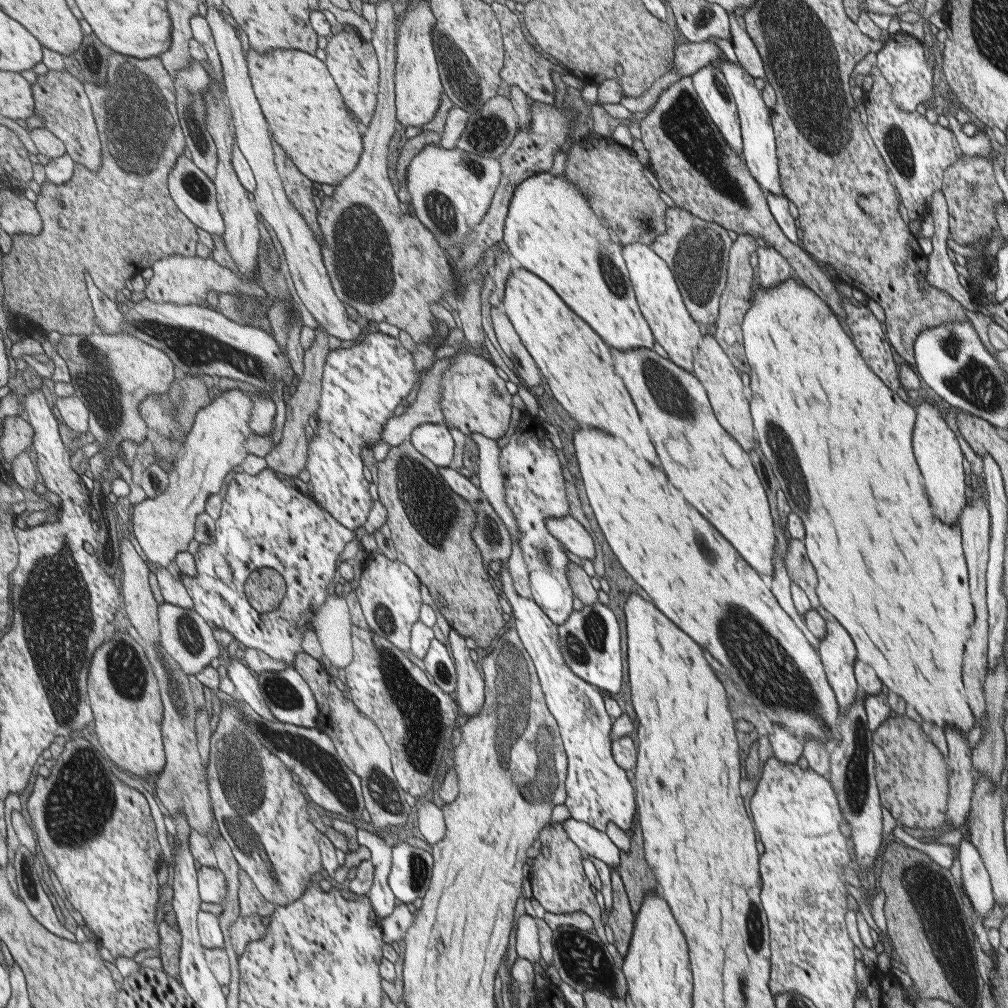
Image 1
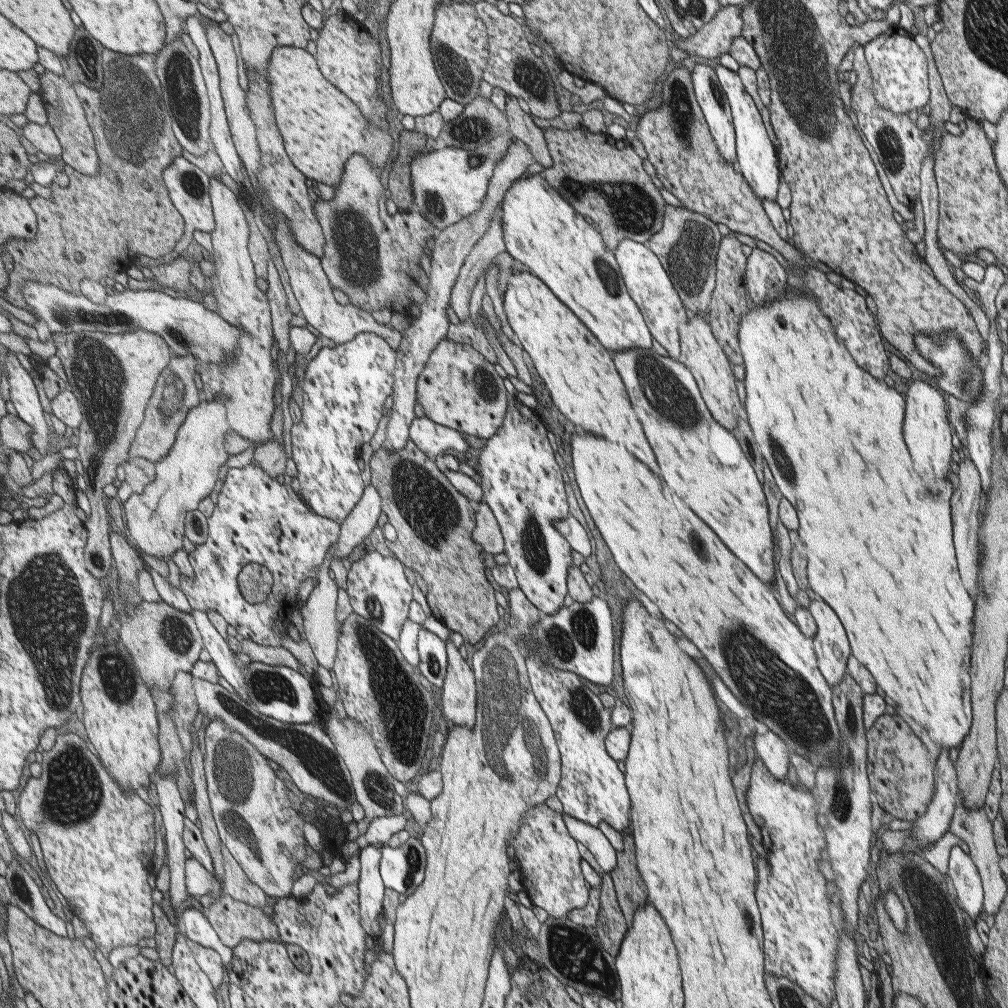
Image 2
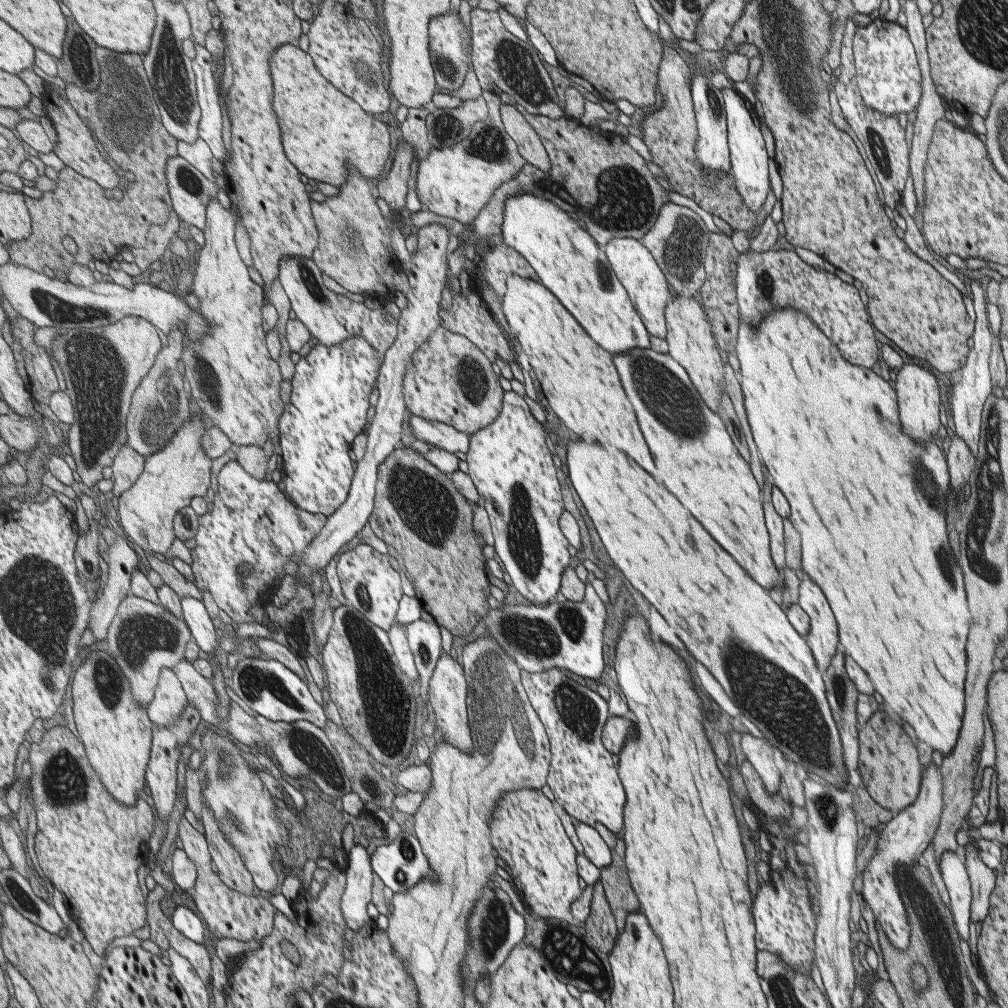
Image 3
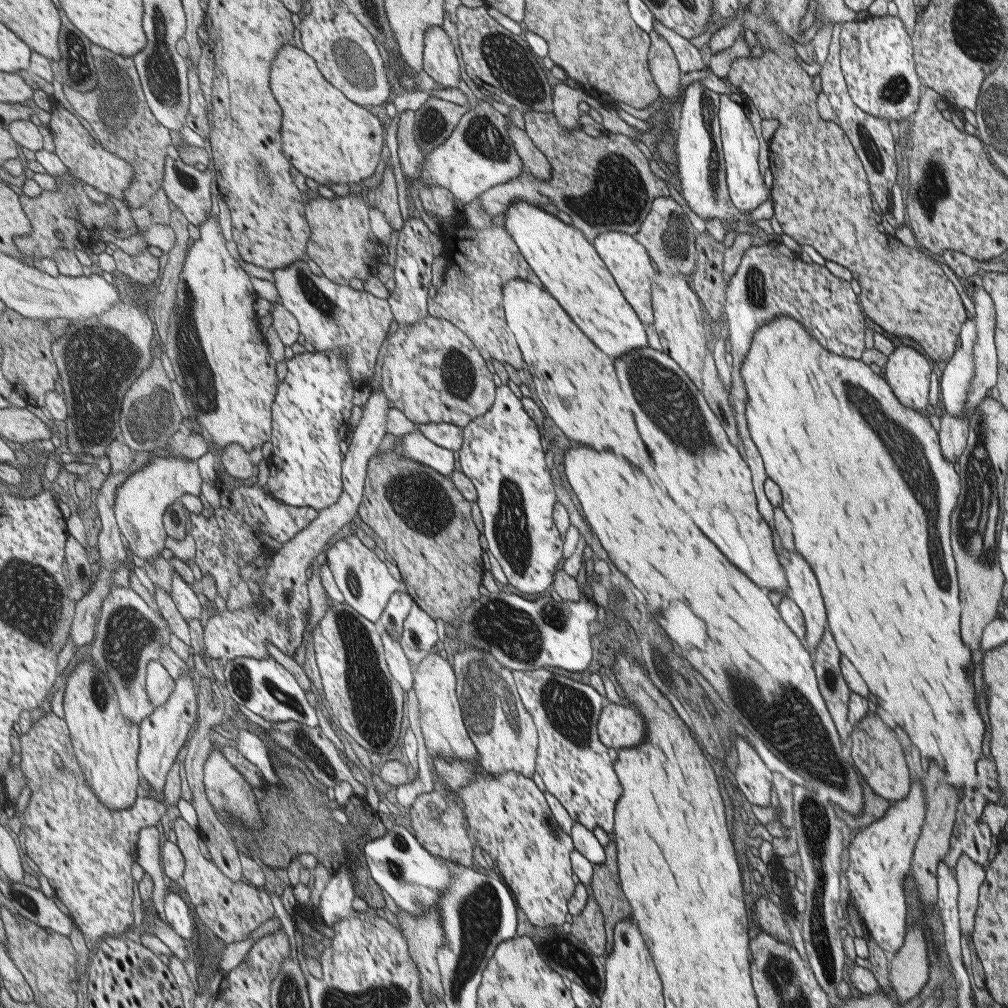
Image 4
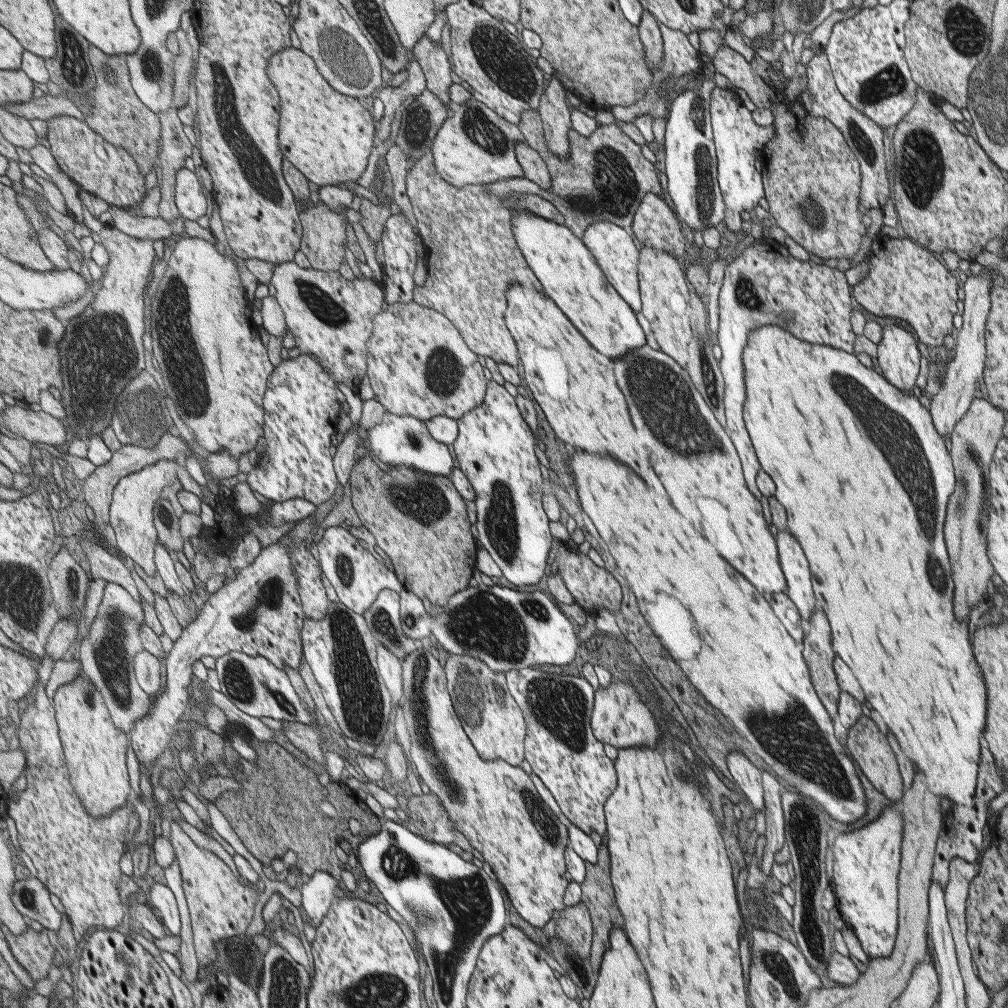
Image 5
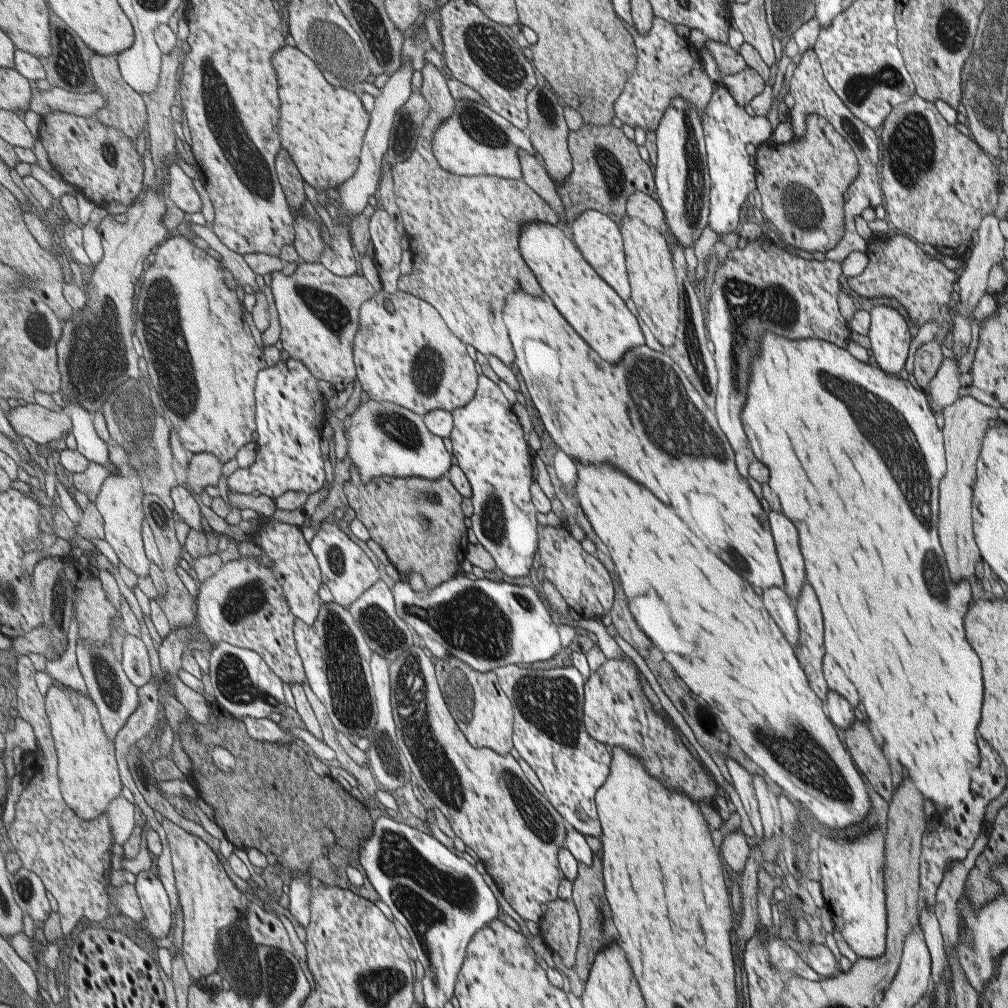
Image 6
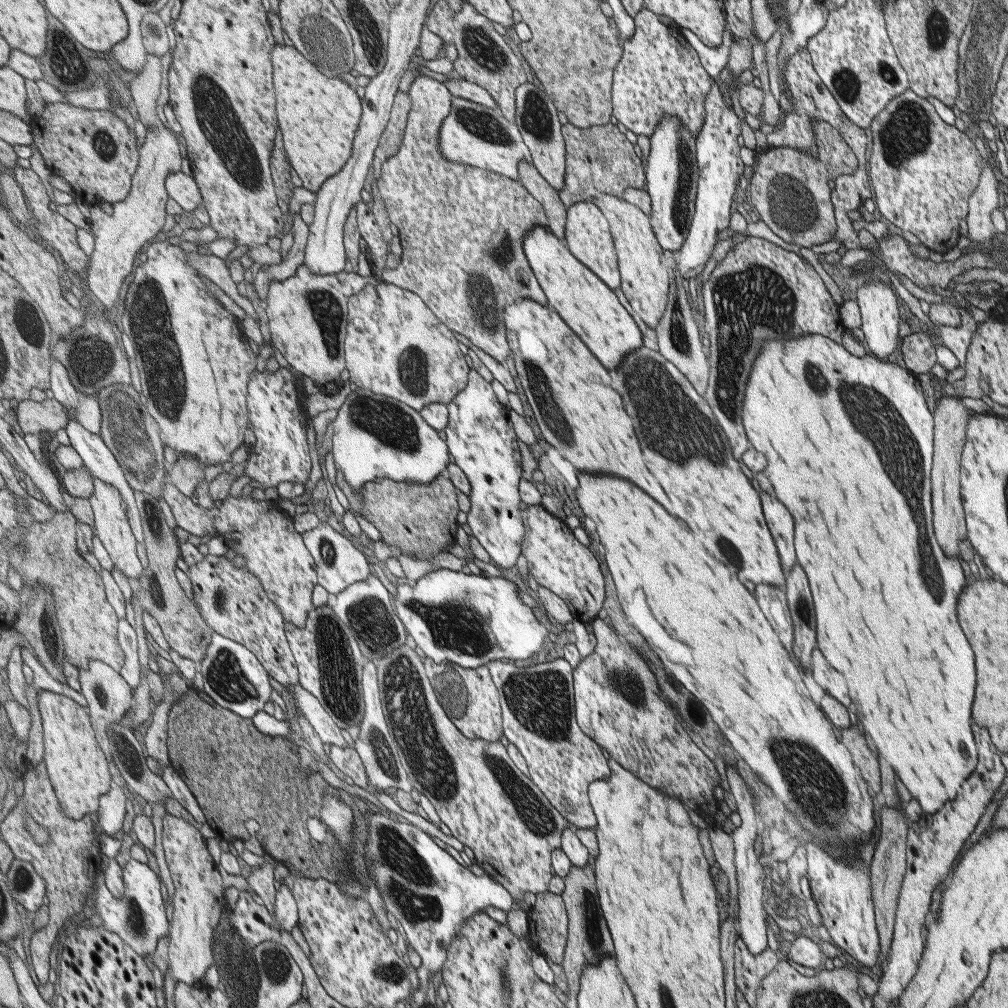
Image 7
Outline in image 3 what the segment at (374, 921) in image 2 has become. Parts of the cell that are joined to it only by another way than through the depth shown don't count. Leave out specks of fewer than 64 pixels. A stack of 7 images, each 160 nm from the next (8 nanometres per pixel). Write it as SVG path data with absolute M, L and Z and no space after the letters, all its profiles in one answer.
M354 845L348 856L349 863L345 872L348 881L342 898L342 909L351 932L357 932L371 922L367 912L373 900L375 884L371 856L367 848L361 845Z

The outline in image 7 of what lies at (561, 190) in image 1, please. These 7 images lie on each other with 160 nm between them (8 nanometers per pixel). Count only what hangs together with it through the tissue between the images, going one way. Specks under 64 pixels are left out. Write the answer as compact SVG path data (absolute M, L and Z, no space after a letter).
M535 227L525 238L524 250L538 281L549 296L549 302L553 304L553 308L559 310L559 314L563 314L563 318L567 318L567 324L583 338L583 342L587 342L587 346L591 346L591 350L595 350L595 358L599 358L599 362L603 362L603 366L613 368L621 362L621 358L627 352L641 347L641 334L639 334L635 322L631 320L631 316L617 302L615 294L605 286L602 279L573 254L566 240L560 239L548 227Z

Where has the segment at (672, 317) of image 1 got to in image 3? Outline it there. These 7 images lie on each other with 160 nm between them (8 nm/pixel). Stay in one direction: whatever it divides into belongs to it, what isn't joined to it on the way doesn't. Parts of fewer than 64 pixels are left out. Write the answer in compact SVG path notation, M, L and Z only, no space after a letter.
M613 238L607 244L601 246L611 266L613 274L626 290L627 296L639 314L641 322L645 324L647 332L651 336L665 339L665 320L663 309L668 302L673 302L680 294L671 288L664 270L658 267L653 254L651 254L642 243L634 238Z

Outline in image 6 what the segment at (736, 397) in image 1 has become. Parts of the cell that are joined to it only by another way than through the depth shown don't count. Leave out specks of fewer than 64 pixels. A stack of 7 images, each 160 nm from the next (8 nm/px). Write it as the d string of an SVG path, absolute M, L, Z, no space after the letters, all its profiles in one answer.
M627 213L614 218L621 230L627 278L630 286L631 302L635 305L639 318L651 331L655 340L663 347L671 347L675 341L675 330L679 326L681 301L675 283L675 273L671 263L671 246L667 237L653 230L644 222Z

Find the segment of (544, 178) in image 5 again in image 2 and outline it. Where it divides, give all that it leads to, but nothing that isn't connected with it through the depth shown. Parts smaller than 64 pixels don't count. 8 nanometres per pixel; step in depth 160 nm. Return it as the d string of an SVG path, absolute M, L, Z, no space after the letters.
M507 96L505 112L510 120L510 132L514 138L527 143L536 162L546 169L551 169L554 166L554 158L550 153L551 148L542 123L521 108L519 97L516 96Z

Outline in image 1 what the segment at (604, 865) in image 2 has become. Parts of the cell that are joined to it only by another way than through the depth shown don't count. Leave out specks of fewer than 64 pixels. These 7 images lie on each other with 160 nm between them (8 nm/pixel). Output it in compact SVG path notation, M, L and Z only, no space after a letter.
M572 817L565 820L563 824L571 840L579 845L579 849L584 851L586 857L593 856L610 868L618 865L620 851L603 832Z

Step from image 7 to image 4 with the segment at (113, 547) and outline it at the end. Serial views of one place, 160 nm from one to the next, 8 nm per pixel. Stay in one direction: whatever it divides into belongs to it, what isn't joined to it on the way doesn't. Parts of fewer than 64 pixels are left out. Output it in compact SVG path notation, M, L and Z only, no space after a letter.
M171 455L146 461L143 469L129 475L117 489L114 508L129 549L147 562L153 562L159 557L159 552L165 550L168 537L164 523L167 509L186 493L201 496L201 486L203 476L199 464L189 458L177 458Z

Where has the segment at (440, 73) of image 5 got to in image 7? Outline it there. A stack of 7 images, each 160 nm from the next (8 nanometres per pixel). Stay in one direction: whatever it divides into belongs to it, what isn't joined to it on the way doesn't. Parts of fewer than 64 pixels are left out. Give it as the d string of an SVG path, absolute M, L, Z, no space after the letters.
M421 75L413 82L408 93L412 102L404 141L400 151L383 165L383 174L377 182L403 248L401 266L391 270L389 278L397 286L418 294L455 333L505 363L513 354L510 339L507 338L507 308L513 306L515 300L519 302L523 296L549 306L546 292L528 261L524 241L535 227L548 227L550 218L539 199L520 180L451 162L442 155L440 132L442 124L451 115L455 97L445 82Z

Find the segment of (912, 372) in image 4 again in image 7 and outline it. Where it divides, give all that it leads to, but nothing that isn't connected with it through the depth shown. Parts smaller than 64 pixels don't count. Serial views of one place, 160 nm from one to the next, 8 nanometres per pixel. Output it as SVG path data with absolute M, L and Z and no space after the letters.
M871 280L857 288L856 303L867 350L879 359L886 360L897 344L899 310L895 294L889 286Z

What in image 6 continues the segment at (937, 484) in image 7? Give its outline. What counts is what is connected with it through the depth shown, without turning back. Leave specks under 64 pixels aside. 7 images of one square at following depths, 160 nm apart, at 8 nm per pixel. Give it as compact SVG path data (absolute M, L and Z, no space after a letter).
M970 395L959 397L942 410L941 437L945 454L945 474L939 479L939 542L945 554L951 582L977 574L975 564L982 560L971 532L971 486L975 481L975 461L981 451L985 431L997 419L996 409L979 403Z

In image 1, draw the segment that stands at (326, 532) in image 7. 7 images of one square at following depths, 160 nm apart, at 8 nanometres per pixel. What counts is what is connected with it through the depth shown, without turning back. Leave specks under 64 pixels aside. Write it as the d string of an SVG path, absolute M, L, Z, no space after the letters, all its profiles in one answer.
M381 552L369 554L363 565L359 587L355 590L369 627L387 637L401 650L410 651L414 624L420 621L423 608L421 582L417 574L397 560L389 560Z

